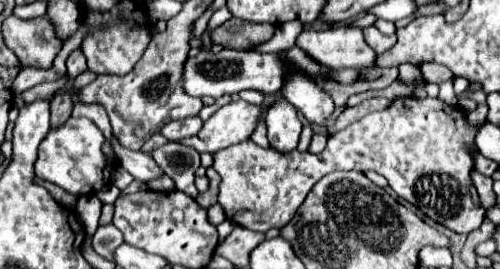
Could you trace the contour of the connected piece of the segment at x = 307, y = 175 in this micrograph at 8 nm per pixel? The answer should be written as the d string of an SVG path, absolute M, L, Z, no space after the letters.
M398 97L392 101L390 107L378 113L370 113L360 121L352 123L344 131L328 137L328 145L322 153L302 153L298 149L290 153L278 153L274 147L260 147L252 139L232 145L214 153L214 169L220 173L220 193L218 203L222 205L226 219L234 221L236 225L248 227L252 231L266 233L270 227L284 227L298 211L310 189L332 171L376 171L384 175L390 187L410 201L412 205L420 207L430 219L442 223L444 227L456 233L472 233L480 227L484 219L484 209L478 203L476 191L472 187L472 169L474 169L474 151L476 151L476 133L480 125L472 125L468 121L466 111L460 105L448 105L438 97Z

